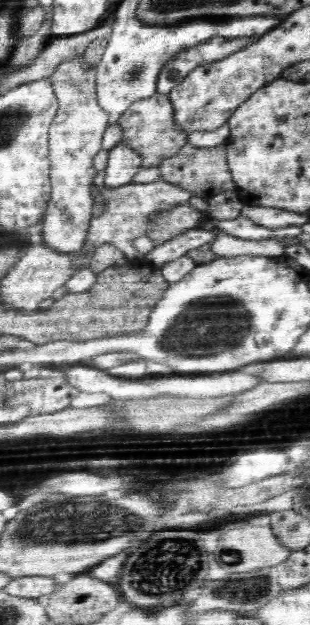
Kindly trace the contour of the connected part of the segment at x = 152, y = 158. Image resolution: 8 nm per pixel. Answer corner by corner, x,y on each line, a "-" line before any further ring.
152,94
150,98
136,100
124,114
118,118
117,124
124,131
122,141
142,155
142,167
159,167
166,158
174,156
182,146
188,143
188,134
177,130
174,122
175,110
172,108
168,94

